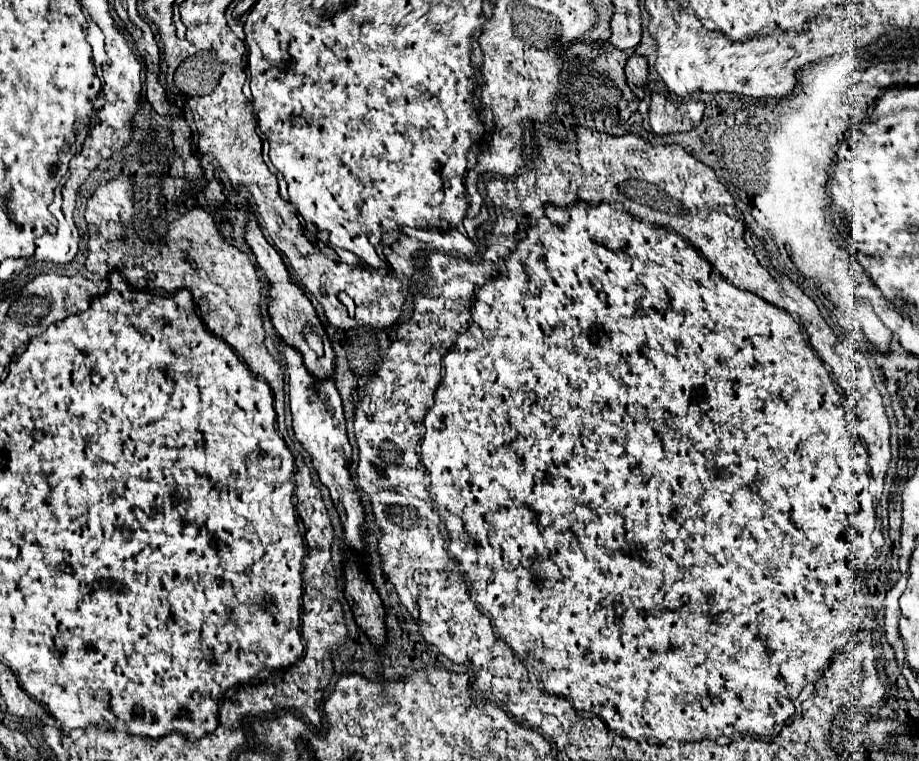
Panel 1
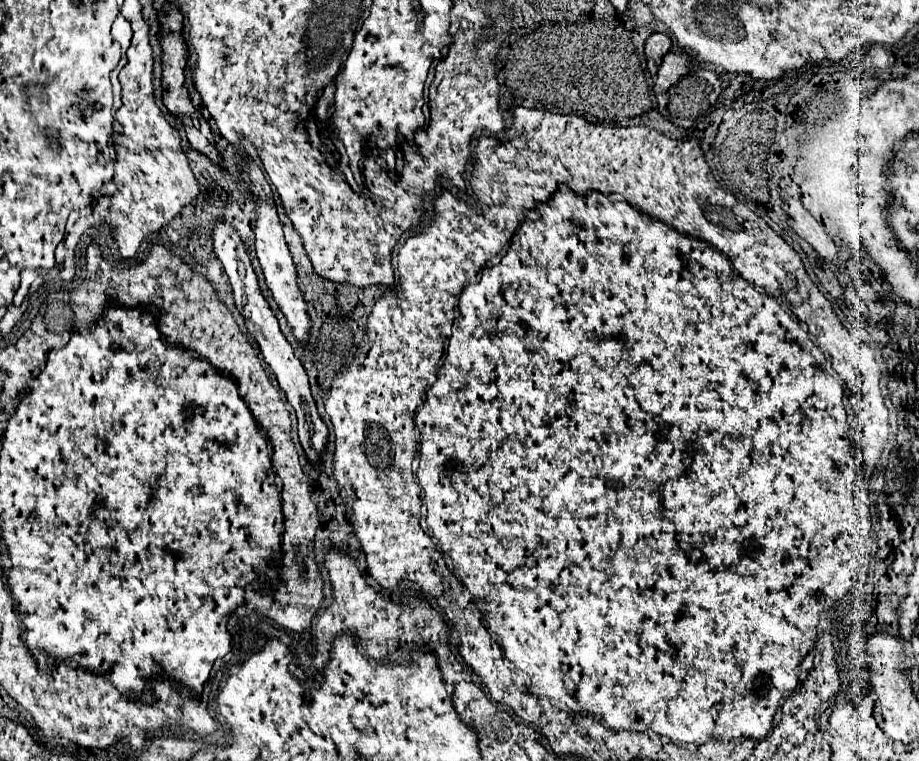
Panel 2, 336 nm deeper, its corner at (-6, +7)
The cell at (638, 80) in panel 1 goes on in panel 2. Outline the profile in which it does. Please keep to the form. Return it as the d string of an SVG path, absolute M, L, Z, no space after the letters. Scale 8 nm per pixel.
M652 34L646 40L646 64L648 64L648 74L654 76L658 72L658 66L662 62L662 56L670 50L672 40L666 34Z

